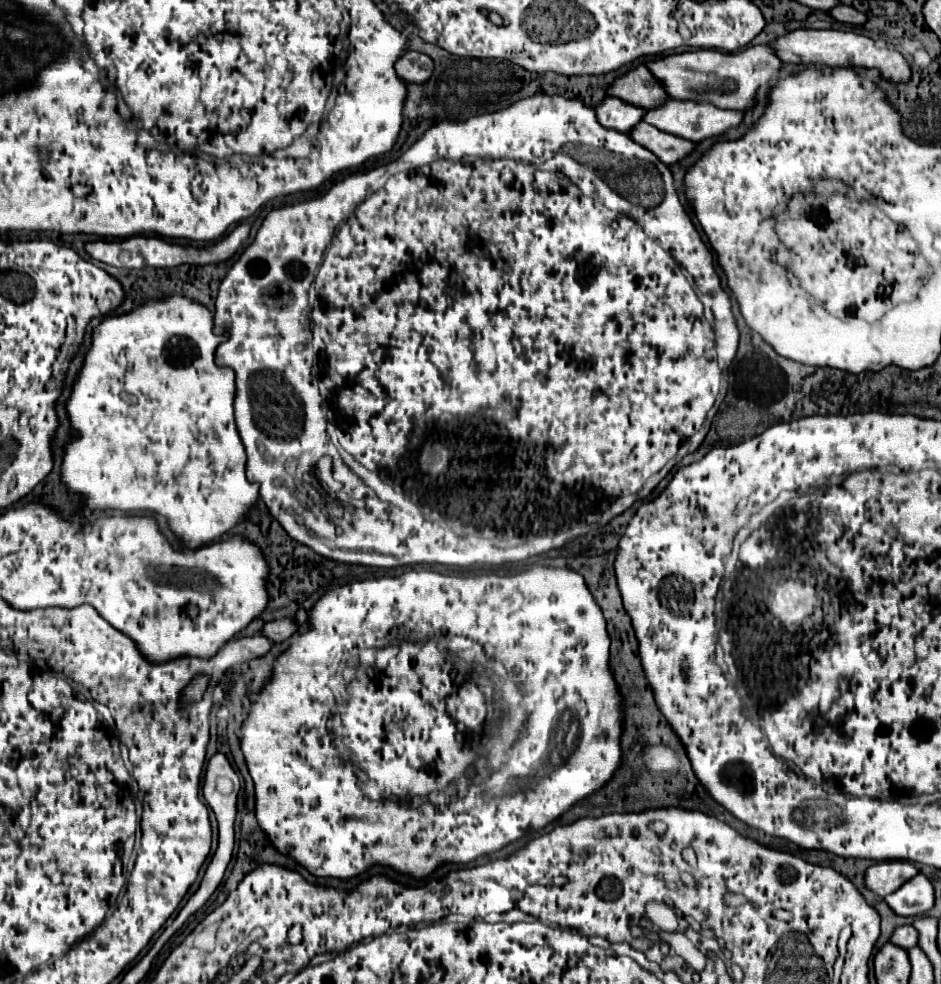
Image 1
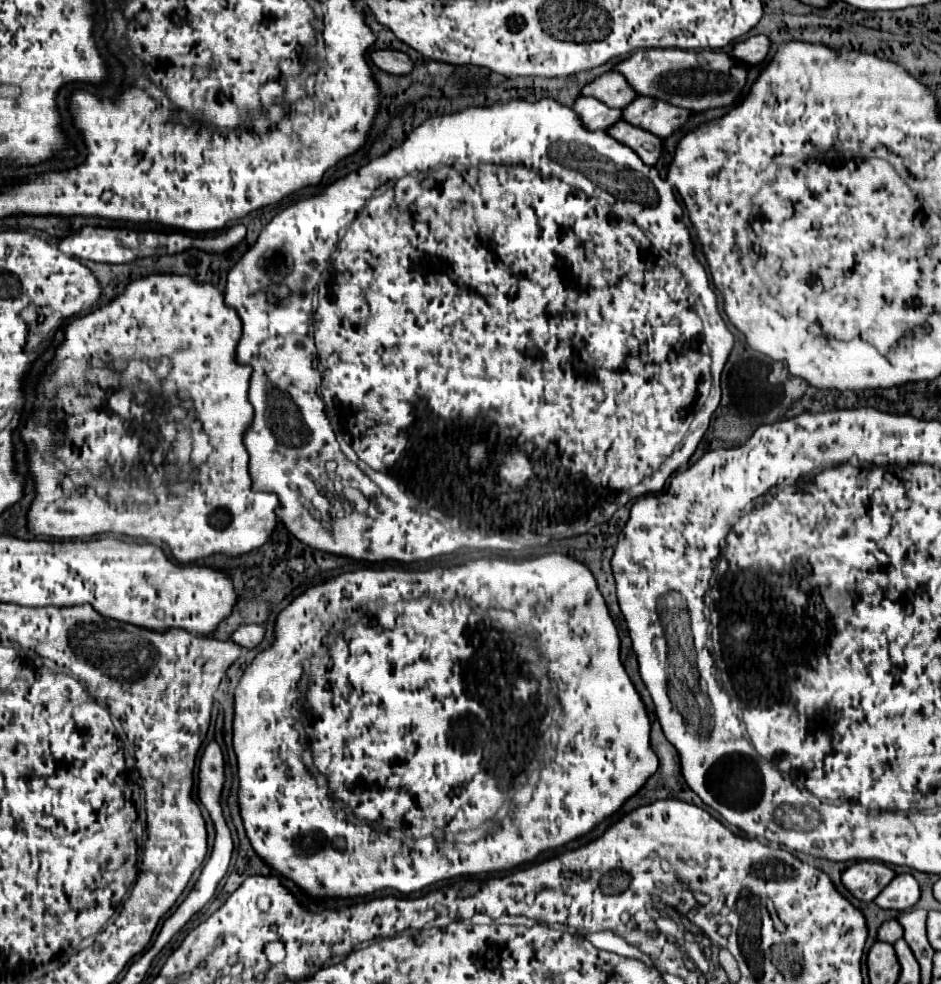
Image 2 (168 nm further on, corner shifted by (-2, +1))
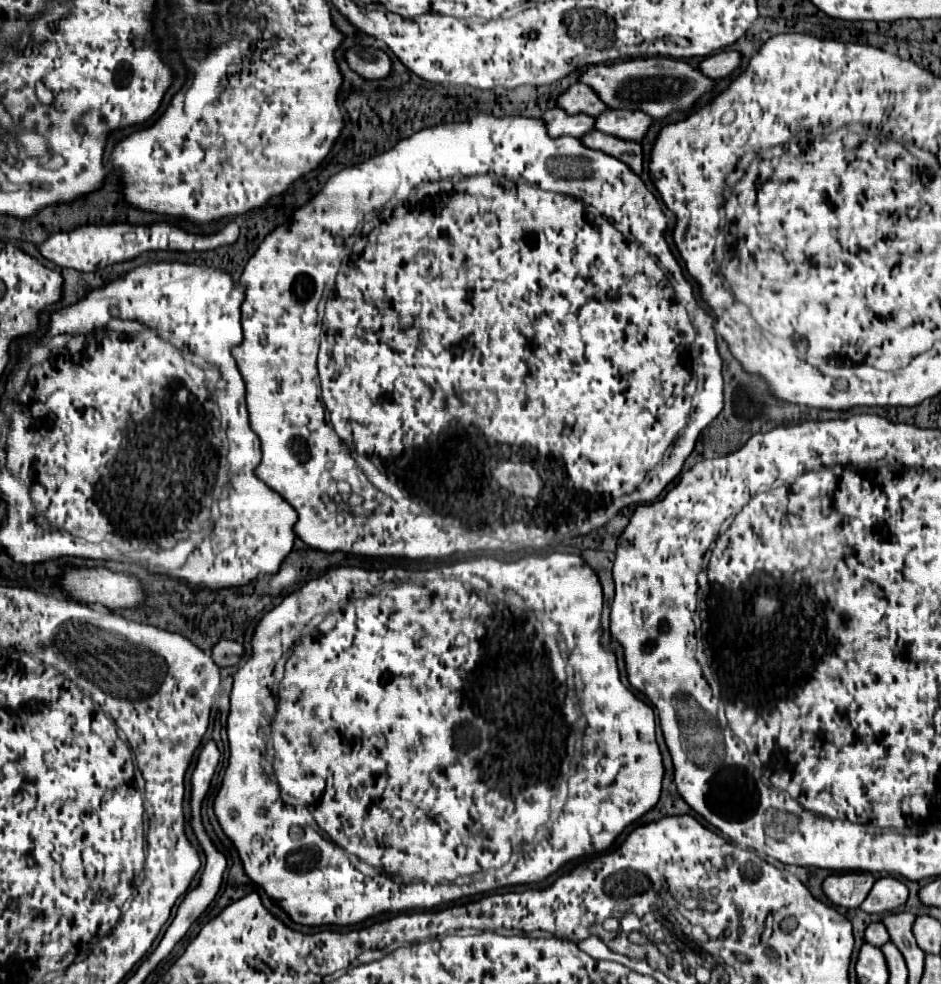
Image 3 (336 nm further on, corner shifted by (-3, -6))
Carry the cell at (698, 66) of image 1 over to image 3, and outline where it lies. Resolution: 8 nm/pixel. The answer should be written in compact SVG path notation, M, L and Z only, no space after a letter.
M665 56L633 58L609 66L605 64L591 66L581 76L581 80L591 88L595 88L599 96L603 96L603 102L607 102L609 108L643 110L657 120L673 112L689 112L703 94L715 90L717 86L717 80L705 76L699 68L691 66L689 62L665 58Z

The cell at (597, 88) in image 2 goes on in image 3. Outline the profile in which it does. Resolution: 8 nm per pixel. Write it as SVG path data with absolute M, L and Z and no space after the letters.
M577 82L573 84L565 94L559 96L557 104L567 110L569 114L577 114L577 112L585 112L585 114L591 114L591 116L601 116L603 112L607 112L607 104L599 98L599 94L583 84L583 82Z

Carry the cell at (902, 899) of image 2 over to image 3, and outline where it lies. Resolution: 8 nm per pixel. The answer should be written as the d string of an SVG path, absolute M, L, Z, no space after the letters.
M883 876L875 882L861 910L869 914L885 914L903 906L907 898L909 898L909 888L901 880L897 880L895 876Z

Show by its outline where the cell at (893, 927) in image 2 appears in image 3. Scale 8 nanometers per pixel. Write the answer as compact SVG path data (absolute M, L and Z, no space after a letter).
M873 922L873 924L869 924L869 928L865 930L865 940L867 940L869 944L873 944L873 946L883 946L883 944L889 942L891 938L889 938L889 932L887 932L887 928L885 928L883 922Z

